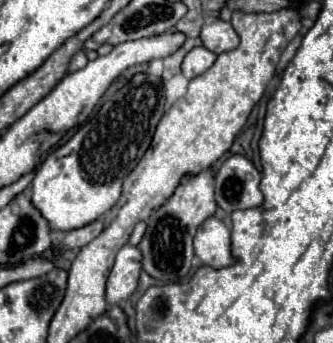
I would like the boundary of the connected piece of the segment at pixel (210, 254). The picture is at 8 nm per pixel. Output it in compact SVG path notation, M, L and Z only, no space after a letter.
M208 218L194 236L194 252L202 264L220 270L232 266L236 258L232 256L232 234L230 228L218 218Z

